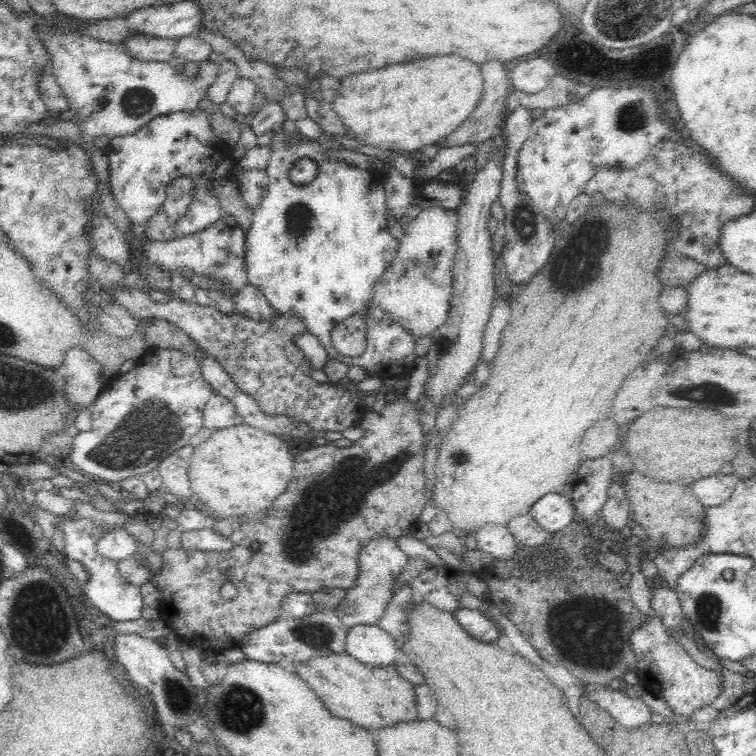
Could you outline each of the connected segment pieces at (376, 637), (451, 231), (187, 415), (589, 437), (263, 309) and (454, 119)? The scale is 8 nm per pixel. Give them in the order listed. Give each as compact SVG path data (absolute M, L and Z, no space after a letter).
M358 625L347 630L345 651L362 664L386 667L393 664L398 646L392 635L376 625Z
M440 207L425 208L417 217L403 225L403 237L398 240L398 250L394 260L384 270L379 281L374 284L368 308L376 307L388 313L402 329L415 338L431 338L432 333L450 318L450 303L453 293L453 264L457 253L459 219L453 209Z
M150 348L138 360L132 370L115 374L102 386L99 396L87 408L91 414L91 426L73 436L71 451L67 456L84 475L97 481L117 485L121 480L146 474L154 470L161 460L179 448L188 446L190 439L203 426L203 410L215 392L203 377L199 360L178 350Z
M598 420L590 432L584 432L580 452L585 460L596 460L608 452L612 453L616 444L621 441L622 434L618 434L618 426L612 420Z
M246 285L232 299L238 314L256 322L274 322L278 315L266 301L260 289Z
M440 56L440 58L424 58L408 64L394 64L382 70L374 70L366 74L358 74L342 78L342 88L337 89L333 100L328 104L331 110L342 119L348 135L361 144L380 150L397 150L410 152L437 145L440 140L450 136L477 109L482 95L482 76L480 68L470 60L460 56Z

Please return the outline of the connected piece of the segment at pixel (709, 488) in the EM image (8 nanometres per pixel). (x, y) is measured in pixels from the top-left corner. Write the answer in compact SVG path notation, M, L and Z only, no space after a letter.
M722 472L704 480L696 480L692 483L691 490L700 504L708 509L725 503L738 486L741 485L736 475L726 475Z

